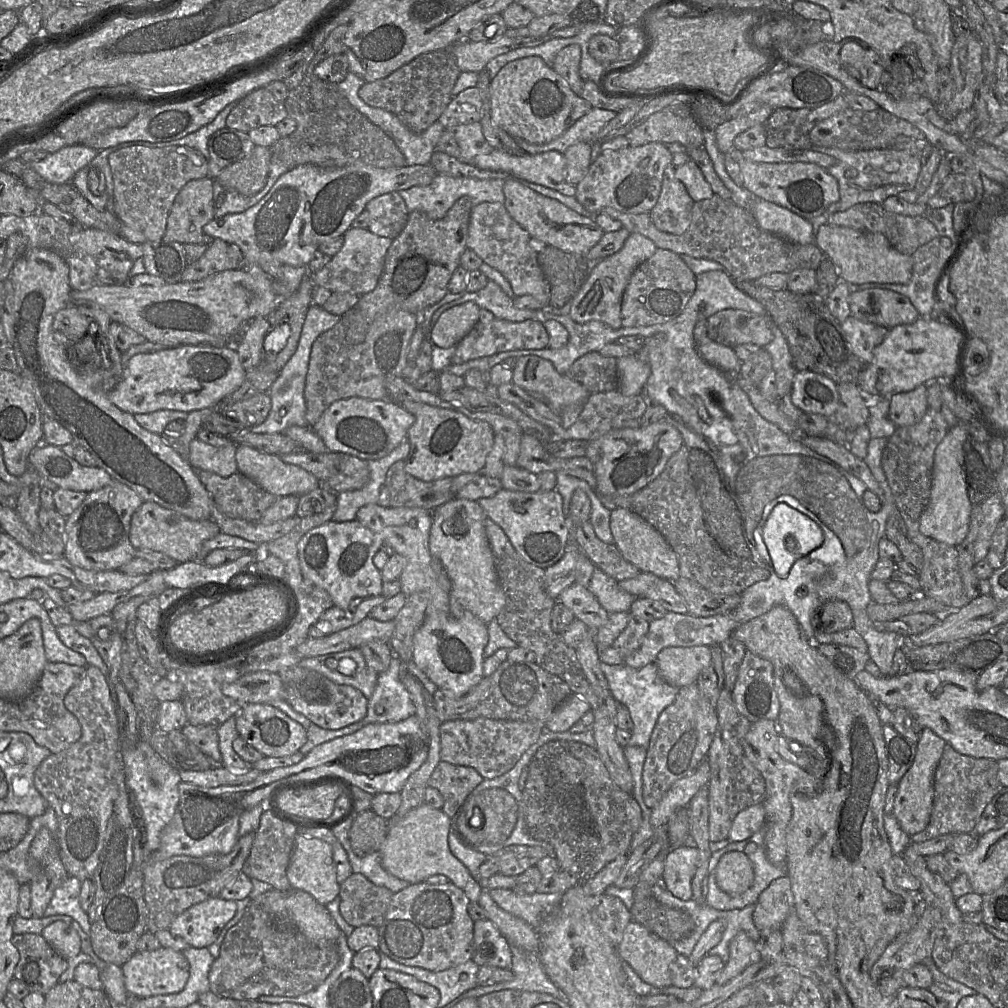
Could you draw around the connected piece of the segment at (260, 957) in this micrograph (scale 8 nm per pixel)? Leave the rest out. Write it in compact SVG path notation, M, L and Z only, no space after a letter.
M272 889L249 902L241 919L231 927L220 946L219 956L209 971L210 991L222 998L257 1000L260 996L297 997L318 987L339 962L337 942L308 940L288 910L288 898L283 891Z

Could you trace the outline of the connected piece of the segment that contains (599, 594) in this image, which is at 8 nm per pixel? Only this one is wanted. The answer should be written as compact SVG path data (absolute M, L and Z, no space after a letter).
M599 568L594 569L588 589L609 614L629 612L631 604L637 598L622 590L618 585L618 581Z

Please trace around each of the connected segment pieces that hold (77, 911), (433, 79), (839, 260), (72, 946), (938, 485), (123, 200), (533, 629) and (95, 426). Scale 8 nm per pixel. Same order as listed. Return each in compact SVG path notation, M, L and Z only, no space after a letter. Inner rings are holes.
M70 876L58 886L44 912L44 916L67 915L73 918L88 935L92 923L80 905L81 881Z
M451 49L423 53L385 78L365 82L359 97L369 106L391 112L413 133L422 133L438 121L452 100L452 89L460 74Z
M824 224L818 230L815 244L833 262L840 279L847 283L906 284L911 279L913 257L897 251L881 233Z
M57 920L45 927L41 936L64 958L72 958L81 951L81 941L77 931L64 921Z
M966 423L949 429L934 452L930 498L920 516L919 531L926 537L952 546L958 546L966 538L970 525L972 503L968 497L966 484L960 465L960 454L968 438Z
M142 145L120 148L112 152L108 161L111 167L114 192L110 208L121 221L137 231L142 232L148 241L160 241L166 231L167 220L173 202L183 186L193 179L208 176L208 161L203 154L186 145L149 148Z
M491 518L485 519L485 531L493 554L495 570L506 602L496 620L505 634L519 647L536 655L536 664L561 678L572 694L586 700L590 710L598 707L598 698L583 672L576 650L569 647L551 628L551 614L556 600L545 589L545 569L528 563L515 550L503 529Z
M27 243L27 251L16 260L12 270L10 271L8 278L10 278L10 280L12 281L13 293L7 294L5 304L4 304L4 314L2 316L2 324L4 327L5 335L10 345L13 348L16 362L20 368L20 373L32 385L32 388L35 393L36 401L42 413L42 423L44 419L50 419L50 420L55 420L60 425L62 425L65 429L67 429L71 433L73 437L72 443L74 445L80 445L84 447L92 455L92 457L96 460L96 466L104 469L112 477L113 480L119 481L125 484L126 486L130 487L143 499L143 501L147 501L147 500L154 501L164 508L174 510L193 520L211 519L211 513L212 513L213 506L215 505L215 503L210 493L206 490L204 485L199 480L198 472L191 466L189 461L185 460L175 449L173 449L170 445L165 443L159 434L152 433L144 429L143 427L141 427L137 423L137 421L135 420L132 414L122 411L121 409L116 407L108 398L109 391L104 391L102 389L102 384L105 380L113 376L118 376L120 380L122 373L123 373L123 364L121 360L122 353L116 347L111 335L107 340L107 327L109 327L109 325L112 322L109 315L105 311L104 313L102 313L99 309L92 308L90 305L88 305L87 301L90 301L90 300L74 299L71 297L72 288L69 283L69 266L65 262L65 260L60 255L58 255L56 252L49 250L49 249L44 249L44 248L28 249L28 243ZM68 306L78 307L78 309L80 310L82 314L93 318L93 320L96 322L96 323L90 323L91 329L89 331L90 332L96 331L96 328L98 326L97 332L94 333L94 337L98 338L99 343L102 344L102 349L103 349L105 358L101 366L108 368L107 370L96 372L96 373L89 374L87 376L82 377L82 375L79 374L79 365L71 360L70 354L68 355L68 358L64 358L65 344L67 344L68 342L74 342L74 341L68 340L66 336L61 335L58 331L54 332L53 321L54 321L54 315L59 310L64 309Z

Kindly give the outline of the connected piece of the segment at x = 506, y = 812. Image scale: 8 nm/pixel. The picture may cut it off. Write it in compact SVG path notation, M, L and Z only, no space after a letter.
M544 726L538 740L523 753L511 770L493 779L483 779L451 817L450 829L456 831L462 843L465 841L467 847L486 856L493 856L497 851L509 845L525 845L542 847L549 856L555 857L554 848L550 843L534 839L528 834L522 792L518 786L522 771L528 768L536 751L547 742L555 740L575 741L596 748L591 728L583 733L572 733L570 731L552 732Z

